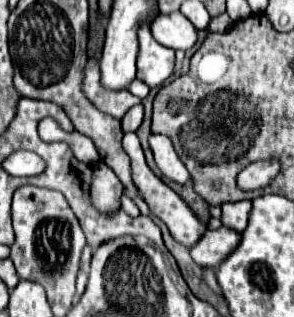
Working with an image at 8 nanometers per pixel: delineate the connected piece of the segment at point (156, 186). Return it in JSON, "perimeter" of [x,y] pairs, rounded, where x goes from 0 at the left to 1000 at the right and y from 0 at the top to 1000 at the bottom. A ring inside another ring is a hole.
{"perimeter":[[[439,416],[439,423],[418,429],[418,473],[425,473],[425,479],[439,486],[439,498],[446,498],[446,555],[452,555],[452,574],[459,574],[459,587],[466,587],[473,612],[486,618],[486,631],[500,637],[514,675],[541,681],[541,688],[561,700],[561,713],[575,719],[582,744],[588,744],[602,763],[616,763],[616,770],[636,776],[636,782],[663,776],[663,763],[670,763],[670,757],[690,744],[690,732],[697,732],[697,707],[684,707],[677,688],[650,669],[650,656],[629,650],[629,637],[616,631],[616,618],[602,618],[568,580],[554,580],[554,574],[507,536],[507,524],[493,517],[493,492],[486,492],[486,473],[480,473],[480,454],[473,454],[466,423]]]}

